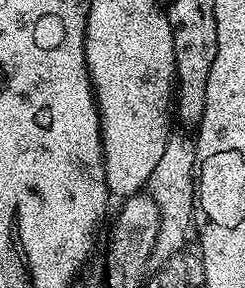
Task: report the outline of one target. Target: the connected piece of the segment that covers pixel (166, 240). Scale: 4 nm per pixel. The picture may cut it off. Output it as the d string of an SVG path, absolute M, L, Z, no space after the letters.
M174 130L167 136L164 154L153 169L153 174L147 180L145 191L154 199L160 210L159 229L154 249L151 251L150 264L159 265L173 256L178 256L190 234L197 194L195 191L194 168L196 161L195 138L189 132Z

